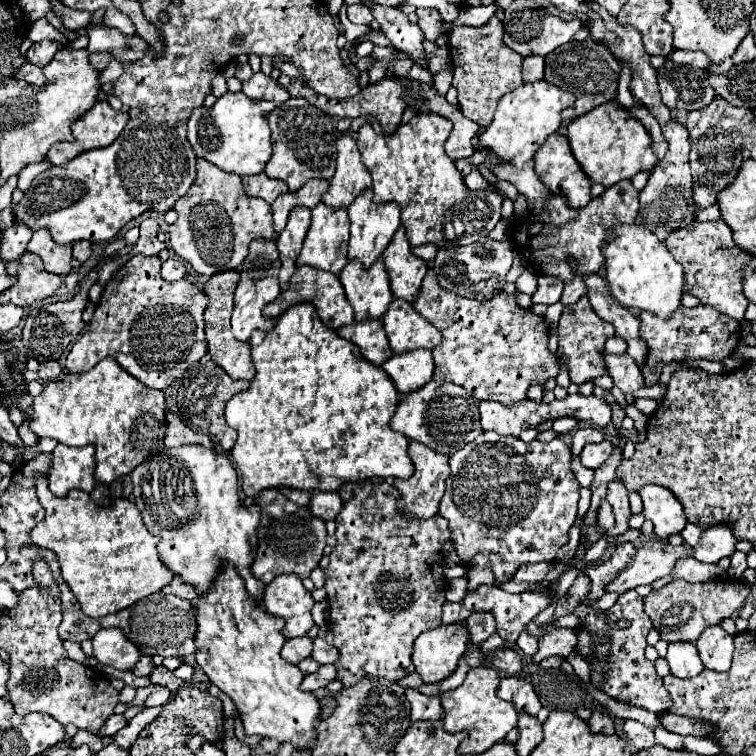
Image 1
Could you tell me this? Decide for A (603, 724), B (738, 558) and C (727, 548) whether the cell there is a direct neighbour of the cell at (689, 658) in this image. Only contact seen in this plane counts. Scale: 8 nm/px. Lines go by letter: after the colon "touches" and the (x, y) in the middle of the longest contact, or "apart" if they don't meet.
A: apart
B: apart
C: apart

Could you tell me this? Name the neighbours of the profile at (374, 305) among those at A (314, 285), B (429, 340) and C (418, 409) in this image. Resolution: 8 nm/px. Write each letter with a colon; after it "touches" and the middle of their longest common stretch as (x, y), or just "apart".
A: touches (346, 297)
B: touches (387, 306)
C: apart

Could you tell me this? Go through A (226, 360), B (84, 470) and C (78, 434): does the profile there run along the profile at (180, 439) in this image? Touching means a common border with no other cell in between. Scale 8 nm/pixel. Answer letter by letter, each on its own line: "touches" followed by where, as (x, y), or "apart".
A: apart
B: apart
C: touches (165, 428)

